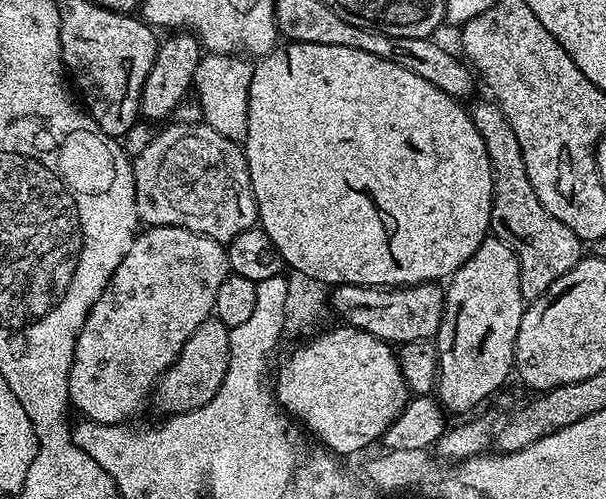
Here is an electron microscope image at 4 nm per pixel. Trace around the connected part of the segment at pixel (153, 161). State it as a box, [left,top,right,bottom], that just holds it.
[132,122,256,244]

